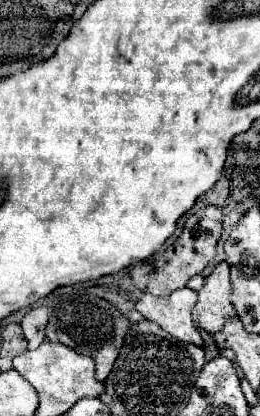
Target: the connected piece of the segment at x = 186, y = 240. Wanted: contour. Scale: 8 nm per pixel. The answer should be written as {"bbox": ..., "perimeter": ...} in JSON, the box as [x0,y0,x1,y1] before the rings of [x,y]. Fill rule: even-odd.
{"bbox":[130,206,224,296],"perimeter":[[[204,206],[196,214],[192,214],[186,220],[186,226],[178,240],[166,248],[162,254],[158,254],[152,262],[134,266],[130,276],[136,288],[142,292],[150,292],[154,296],[170,296],[178,288],[186,288],[188,280],[196,274],[200,274],[216,256],[216,246],[222,236],[222,220],[224,220],[224,210],[220,206]]]}

